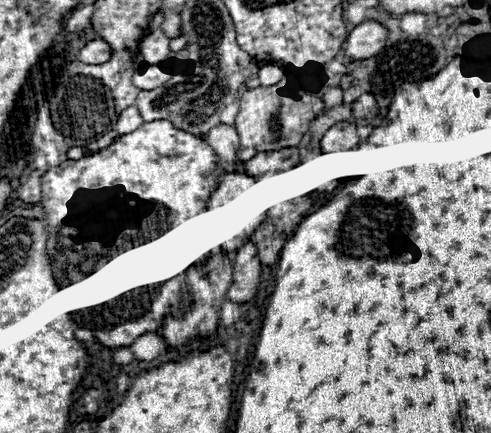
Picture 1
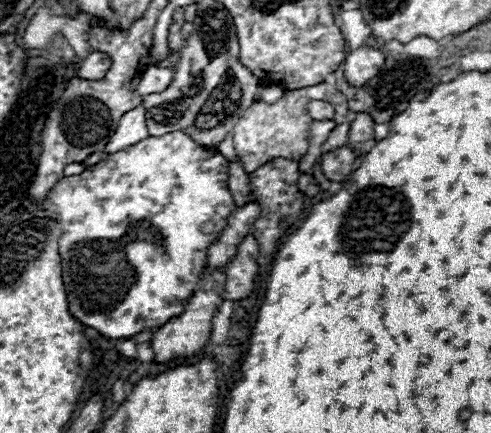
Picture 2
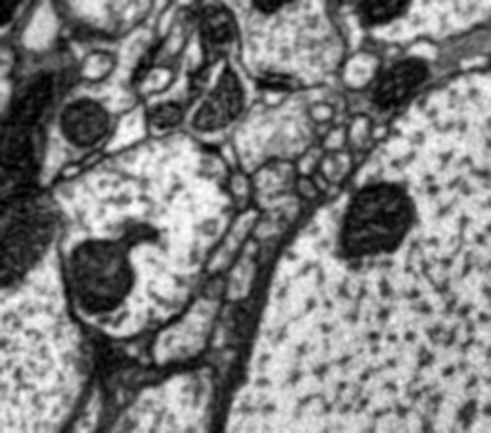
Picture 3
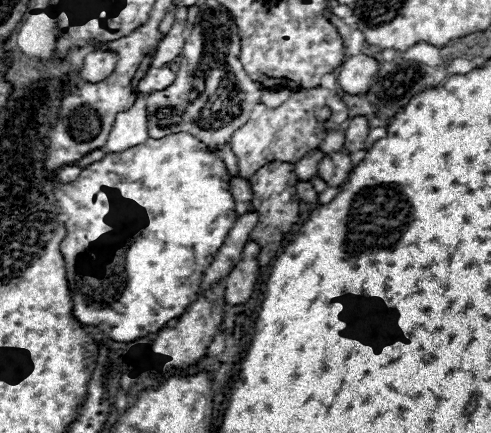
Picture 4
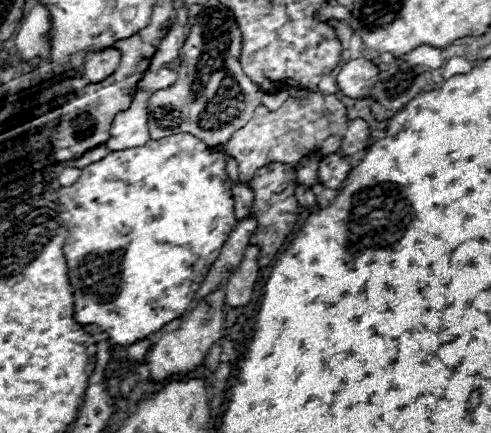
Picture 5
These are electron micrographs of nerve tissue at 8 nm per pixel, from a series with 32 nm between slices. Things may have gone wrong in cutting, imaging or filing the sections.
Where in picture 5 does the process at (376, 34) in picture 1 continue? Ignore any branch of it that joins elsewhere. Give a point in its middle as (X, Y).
(358, 78)

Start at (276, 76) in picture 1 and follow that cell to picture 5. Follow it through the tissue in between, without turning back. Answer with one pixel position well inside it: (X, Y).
(272, 101)

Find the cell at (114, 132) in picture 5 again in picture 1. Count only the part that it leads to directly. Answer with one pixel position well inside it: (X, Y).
(130, 121)

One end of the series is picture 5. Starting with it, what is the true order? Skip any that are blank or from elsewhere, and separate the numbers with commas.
5, 4, 3, 2, 1

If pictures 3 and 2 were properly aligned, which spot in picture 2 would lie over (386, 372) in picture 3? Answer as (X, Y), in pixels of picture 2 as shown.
(386, 372)

